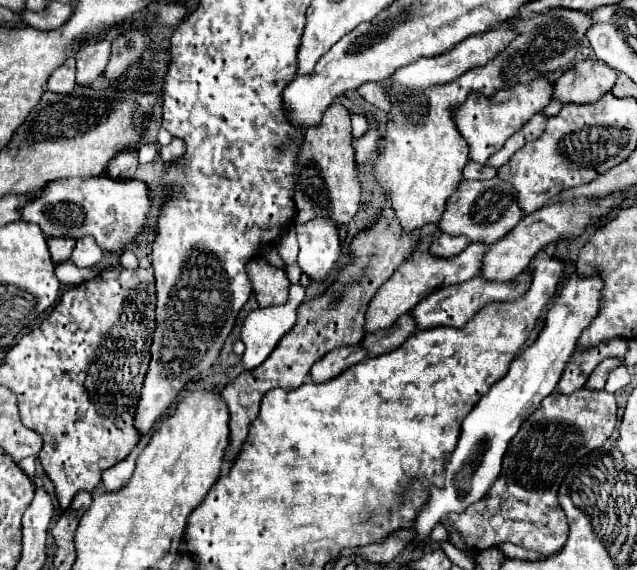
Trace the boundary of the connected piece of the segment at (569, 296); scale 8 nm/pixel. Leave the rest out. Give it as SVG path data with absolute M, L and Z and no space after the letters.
M571 273L559 291L559 297L547 311L545 325L535 343L521 351L519 357L515 357L509 367L509 373L501 381L497 381L489 389L489 393L483 395L479 405L475 405L475 409L465 417L457 449L453 451L445 467L445 487L431 489L431 497L415 521L419 543L431 535L433 525L441 523L445 515L461 513L461 509L467 509L469 503L483 499L487 489L491 489L491 485L501 473L503 453L507 451L511 437L515 437L521 423L541 405L541 401L555 391L559 377L569 357L573 355L583 329L587 329L589 323L597 317L603 301L601 291L603 279L599 273L593 273L589 277Z

